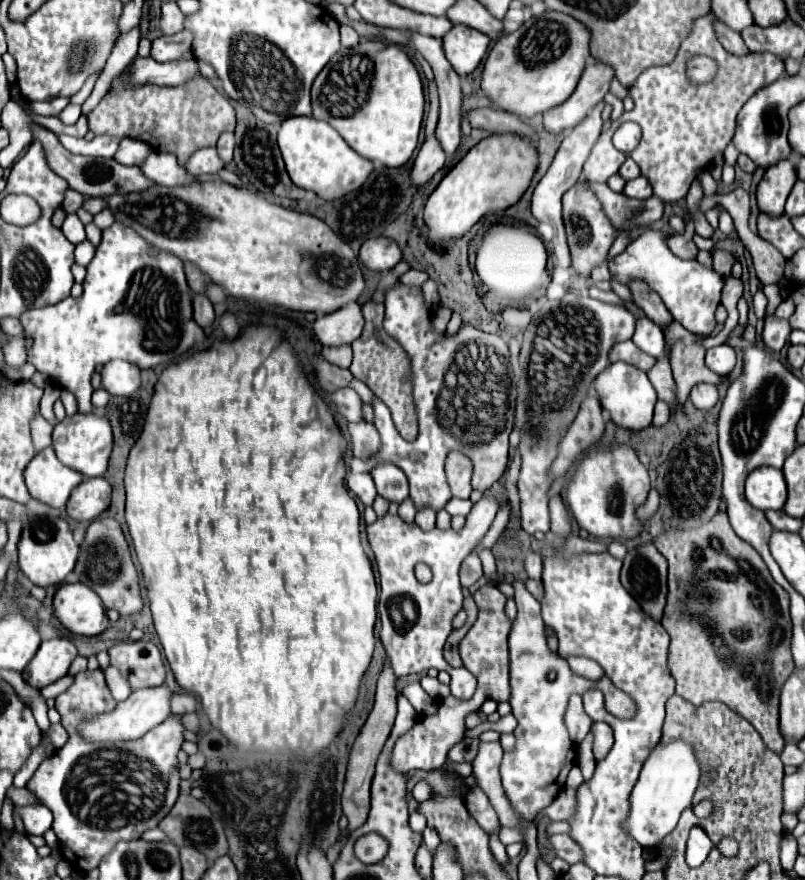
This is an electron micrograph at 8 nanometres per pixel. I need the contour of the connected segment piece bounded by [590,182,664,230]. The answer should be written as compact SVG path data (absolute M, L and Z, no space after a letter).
M592 182L590 188L598 194L604 212L616 230L634 230L662 218L664 202L660 202L660 198L652 196L648 200L634 200L624 194L616 194L606 184L598 182Z

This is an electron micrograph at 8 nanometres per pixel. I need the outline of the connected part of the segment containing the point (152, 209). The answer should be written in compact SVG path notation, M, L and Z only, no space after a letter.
M222 180L194 182L190 186L176 188L154 186L144 192L134 192L134 198L114 194L106 200L116 220L132 226L144 240L152 244L156 252L168 250L180 260L194 262L212 282L224 286L226 292L234 298L260 300L284 306L288 310L328 314L350 302L356 302L364 292L366 284L356 254L344 240L340 240L330 230L328 224L324 224L312 214L286 210L278 204L264 200L258 194L250 194L248 190L236 188Z

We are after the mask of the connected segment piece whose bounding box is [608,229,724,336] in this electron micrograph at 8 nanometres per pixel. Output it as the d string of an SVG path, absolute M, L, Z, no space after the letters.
M647 229L636 240L632 240L626 246L626 250L624 250L624 258L612 258L608 262L610 274L620 284L628 284L632 278L640 278L642 282L646 282L648 286L652 286L652 290L656 290L656 294L660 294L662 302L666 304L666 308L670 310L670 314L674 316L676 322L680 322L686 330L690 330L694 334L708 336L714 330L714 326L716 326L714 312L716 312L716 306L720 304L720 292L722 292L722 286L724 286L724 278L718 272L714 272L712 268L704 268L698 260L680 260L680 258L676 258L668 249L666 242L661 240L661 233L667 232Z

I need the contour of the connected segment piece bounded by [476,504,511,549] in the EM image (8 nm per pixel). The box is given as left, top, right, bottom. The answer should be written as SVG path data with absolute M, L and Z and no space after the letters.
M509 504L501 507L498 510L496 517L493 523L491 524L488 532L486 533L482 541L477 545L476 549L492 548L492 546L497 542L497 540L503 534L506 525L508 523L508 520L510 518L510 514L511 514L511 507Z

